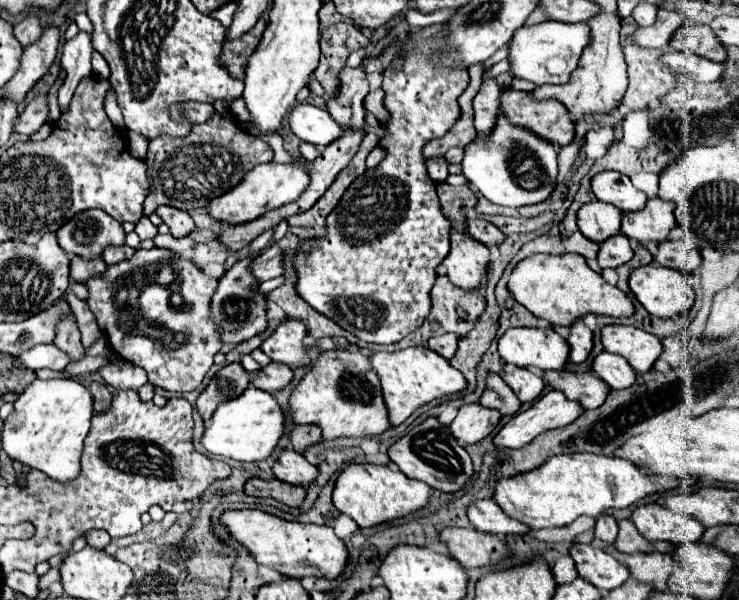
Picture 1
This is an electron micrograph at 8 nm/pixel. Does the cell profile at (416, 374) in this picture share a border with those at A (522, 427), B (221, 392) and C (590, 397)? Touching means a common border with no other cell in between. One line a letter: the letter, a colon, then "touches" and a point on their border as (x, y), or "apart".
A: apart
B: apart
C: apart

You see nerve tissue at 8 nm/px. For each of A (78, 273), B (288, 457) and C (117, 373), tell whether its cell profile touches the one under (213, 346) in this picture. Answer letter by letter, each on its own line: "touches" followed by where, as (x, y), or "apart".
A: touches (97, 276)
B: apart
C: touches (143, 370)

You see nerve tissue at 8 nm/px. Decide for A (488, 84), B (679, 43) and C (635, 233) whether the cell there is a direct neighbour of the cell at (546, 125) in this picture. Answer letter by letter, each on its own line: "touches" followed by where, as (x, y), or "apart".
A: touches (498, 101)
B: apart
C: apart

